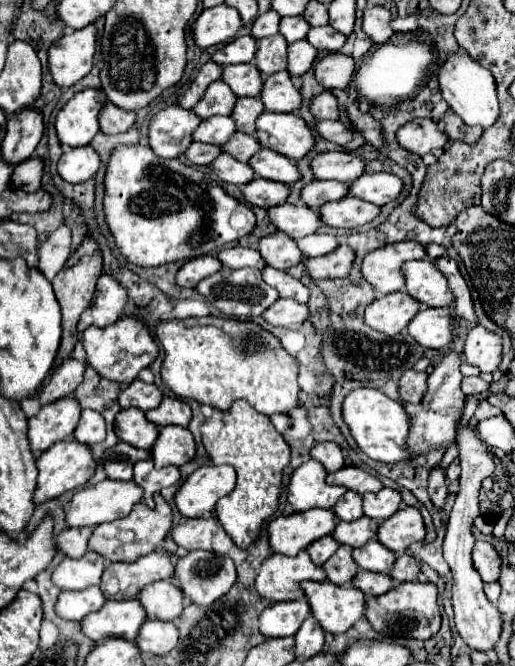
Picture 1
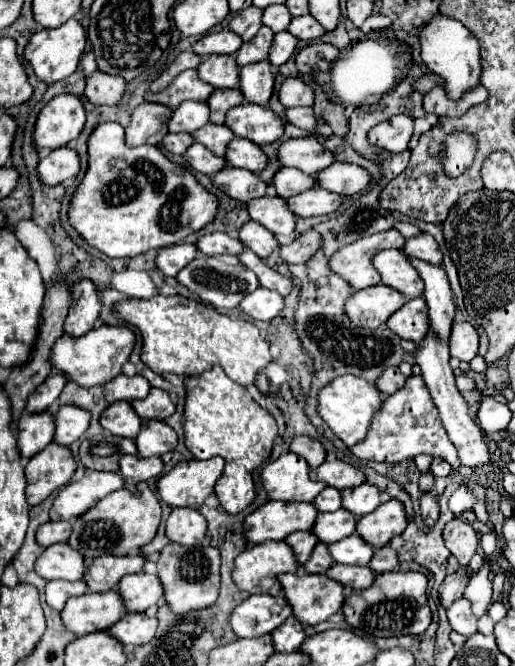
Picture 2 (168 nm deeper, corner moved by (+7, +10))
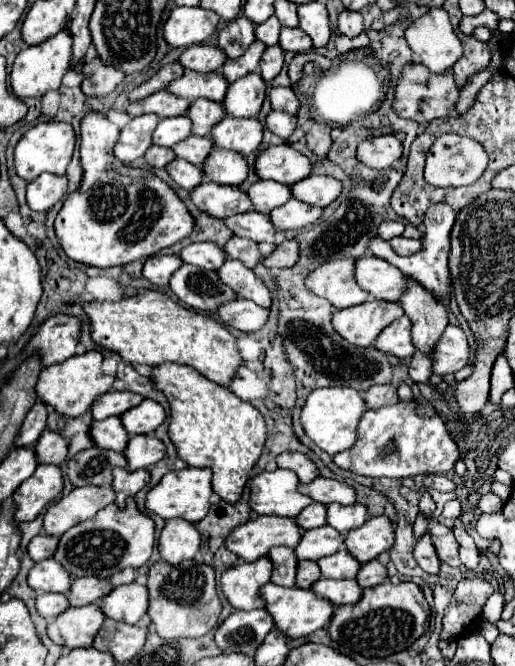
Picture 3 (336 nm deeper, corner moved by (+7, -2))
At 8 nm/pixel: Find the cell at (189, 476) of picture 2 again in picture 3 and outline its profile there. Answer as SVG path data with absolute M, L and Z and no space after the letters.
M184 468L178 472L168 472L152 490L148 490L146 510L162 516L164 520L184 518L188 522L200 522L210 508L210 494L212 494L210 480L212 480L210 468Z

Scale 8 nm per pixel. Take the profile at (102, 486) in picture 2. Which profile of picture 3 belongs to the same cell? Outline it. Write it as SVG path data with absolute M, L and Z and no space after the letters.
M82 486L50 504L44 514L44 532L62 536L68 528L92 518L98 510L114 502L110 486Z

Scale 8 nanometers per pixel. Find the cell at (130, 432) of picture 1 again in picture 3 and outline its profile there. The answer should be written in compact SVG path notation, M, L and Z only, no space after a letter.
M110 416L102 422L92 422L90 436L92 436L94 444L104 450L124 452L124 448L128 444L128 432L124 430L120 418L116 418L116 416Z

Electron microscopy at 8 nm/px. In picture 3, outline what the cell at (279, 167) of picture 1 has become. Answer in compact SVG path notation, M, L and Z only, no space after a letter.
M214 150L208 154L208 160L202 164L202 174L216 182L228 186L240 186L246 180L248 166L244 156L228 150Z

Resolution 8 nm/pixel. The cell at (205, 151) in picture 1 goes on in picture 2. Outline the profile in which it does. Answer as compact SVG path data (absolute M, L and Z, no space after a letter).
M180 132L180 134L166 134L162 144L164 144L172 154L184 154L186 148L194 144L194 140L192 140L192 134Z

